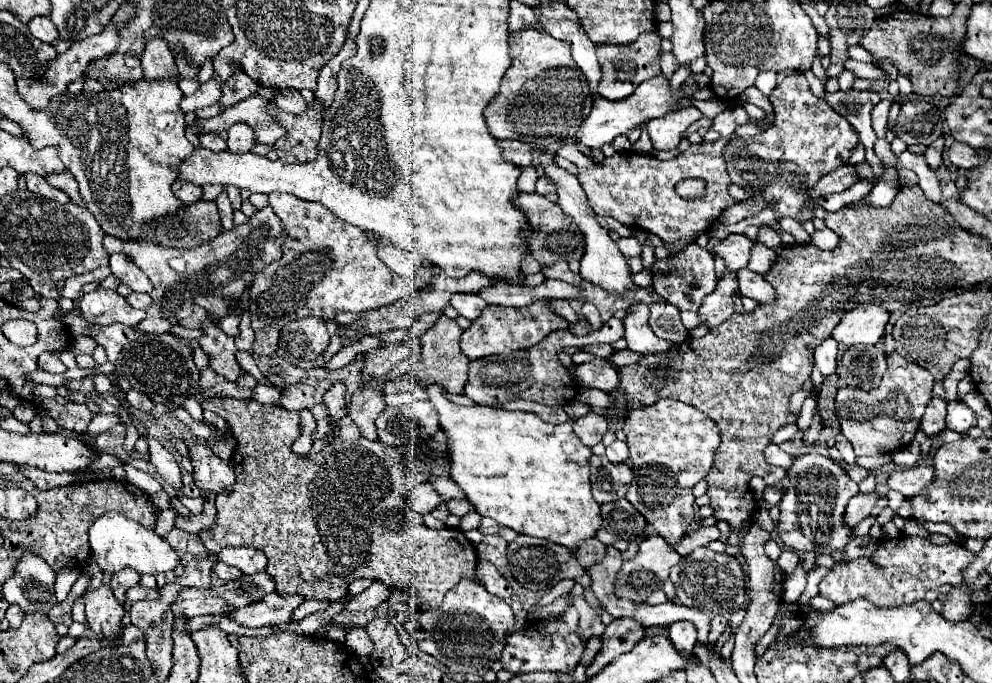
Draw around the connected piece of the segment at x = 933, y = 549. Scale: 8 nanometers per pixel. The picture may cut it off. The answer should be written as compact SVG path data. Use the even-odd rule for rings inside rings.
M898 536L892 540L882 540L872 558L834 564L832 572L820 582L820 596L836 604L846 604L856 598L870 600L876 606L914 604L916 600L922 600L932 588L944 584L960 586L962 568L966 568L974 558L976 556L970 550L956 542L936 546L920 536Z

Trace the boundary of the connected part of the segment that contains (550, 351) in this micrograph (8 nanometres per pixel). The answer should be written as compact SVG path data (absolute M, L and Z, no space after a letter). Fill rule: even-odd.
M556 330L546 336L540 344L528 348L526 352L512 352L510 356L490 356L480 358L470 364L468 382L464 394L478 404L500 404L506 400L532 400L546 406L562 406L576 396L578 384L568 376L562 366L558 352L560 346L576 346L576 336L570 330Z

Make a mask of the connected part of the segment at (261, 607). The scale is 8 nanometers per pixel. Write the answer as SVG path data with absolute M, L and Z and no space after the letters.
M270 592L264 596L264 600L258 600L254 604L248 604L244 608L238 608L230 614L232 620L236 620L242 626L266 626L266 624L282 624L290 622L292 612L304 602L304 596L292 596L292 594L278 594Z

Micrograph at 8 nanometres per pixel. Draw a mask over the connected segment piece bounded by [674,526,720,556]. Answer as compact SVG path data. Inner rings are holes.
M712 526L712 528L698 528L698 530L688 532L688 534L682 538L682 542L674 544L674 550L676 550L680 556L688 556L692 550L696 550L696 548L700 548L700 546L706 546L708 542L718 540L718 538L720 538L720 532L718 532L716 526Z

